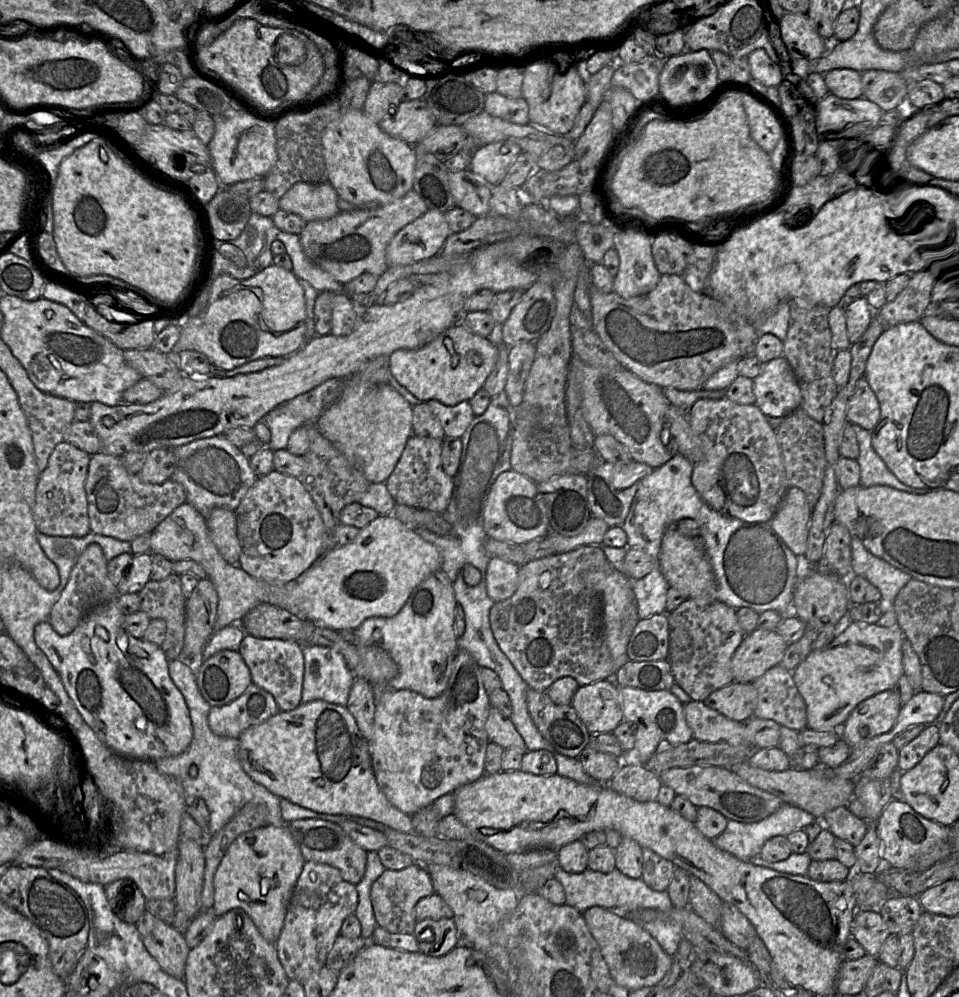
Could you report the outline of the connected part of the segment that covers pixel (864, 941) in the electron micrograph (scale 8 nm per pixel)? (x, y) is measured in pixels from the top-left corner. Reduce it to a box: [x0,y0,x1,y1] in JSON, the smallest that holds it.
[852,910,890,957]

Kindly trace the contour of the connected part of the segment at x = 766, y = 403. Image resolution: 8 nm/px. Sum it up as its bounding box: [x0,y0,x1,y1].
[753,355,802,417]

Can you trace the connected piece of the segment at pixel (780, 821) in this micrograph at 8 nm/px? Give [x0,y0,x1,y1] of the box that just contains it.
[710,802,815,861]

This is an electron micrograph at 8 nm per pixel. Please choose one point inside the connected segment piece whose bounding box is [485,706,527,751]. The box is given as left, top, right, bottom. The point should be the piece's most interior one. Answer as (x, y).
(500, 730)

